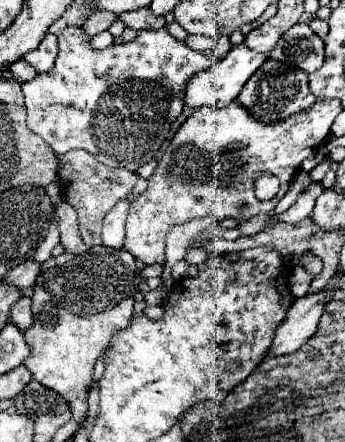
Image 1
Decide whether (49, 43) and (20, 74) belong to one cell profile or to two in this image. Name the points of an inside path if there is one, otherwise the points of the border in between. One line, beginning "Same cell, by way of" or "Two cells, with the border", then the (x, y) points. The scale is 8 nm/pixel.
Two cells, with the border (24, 58), (38, 73)

